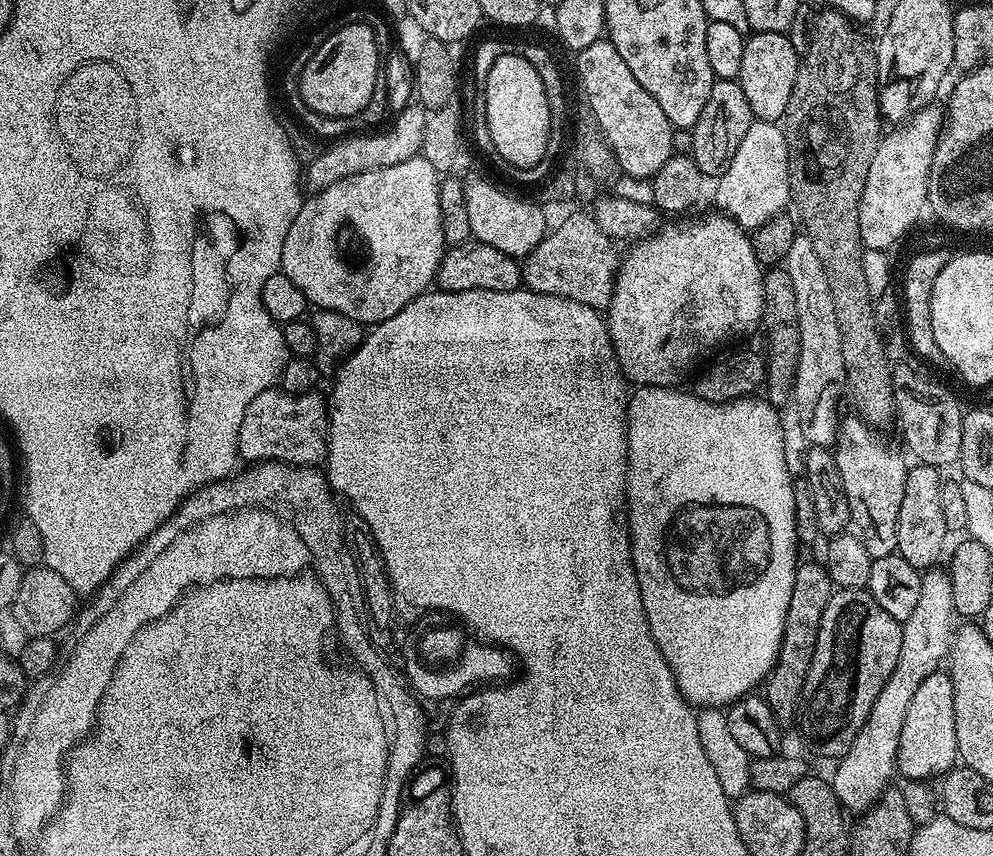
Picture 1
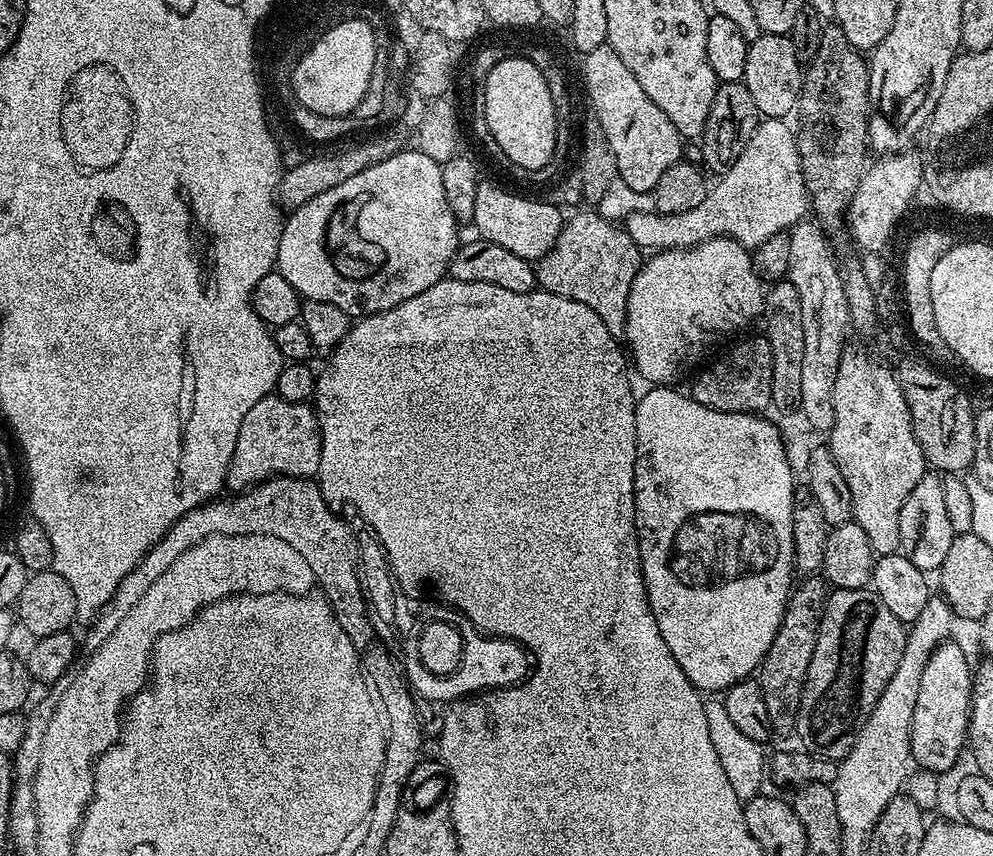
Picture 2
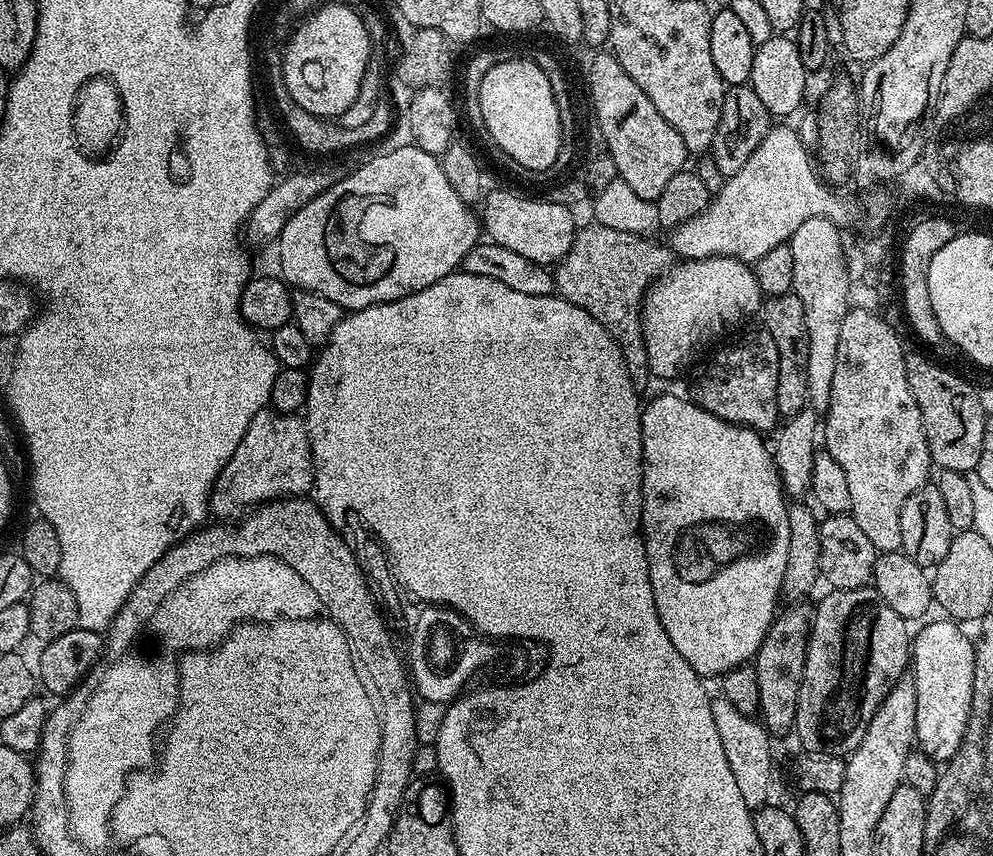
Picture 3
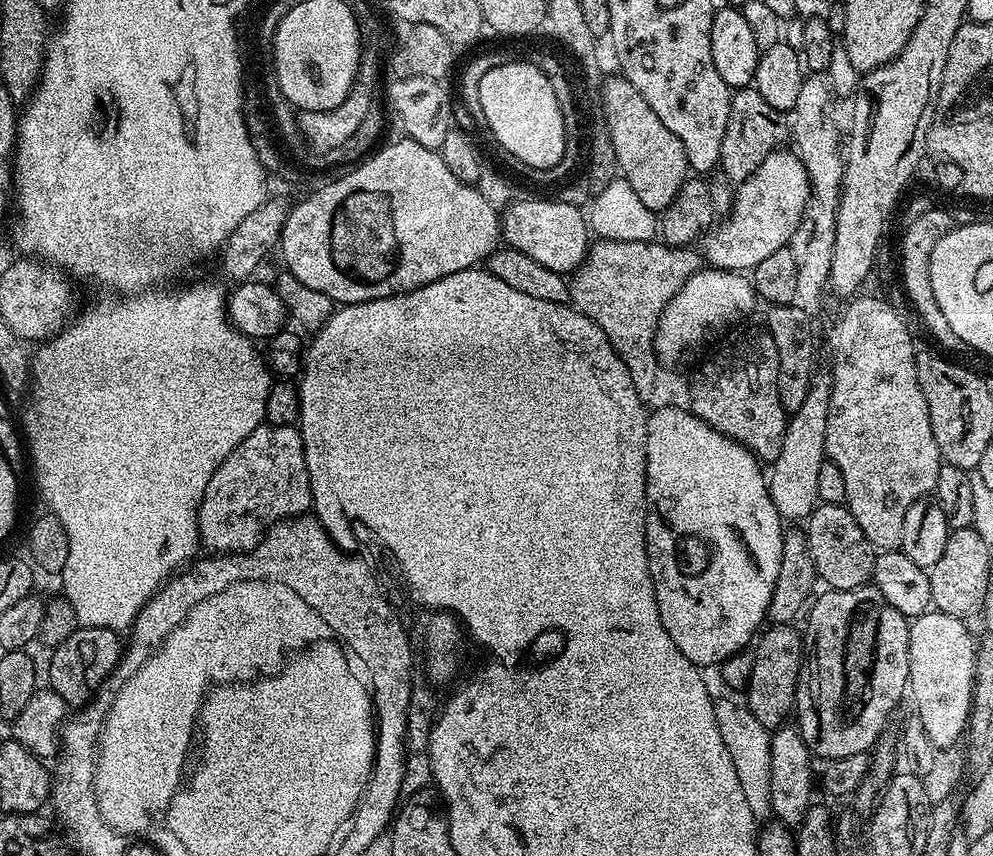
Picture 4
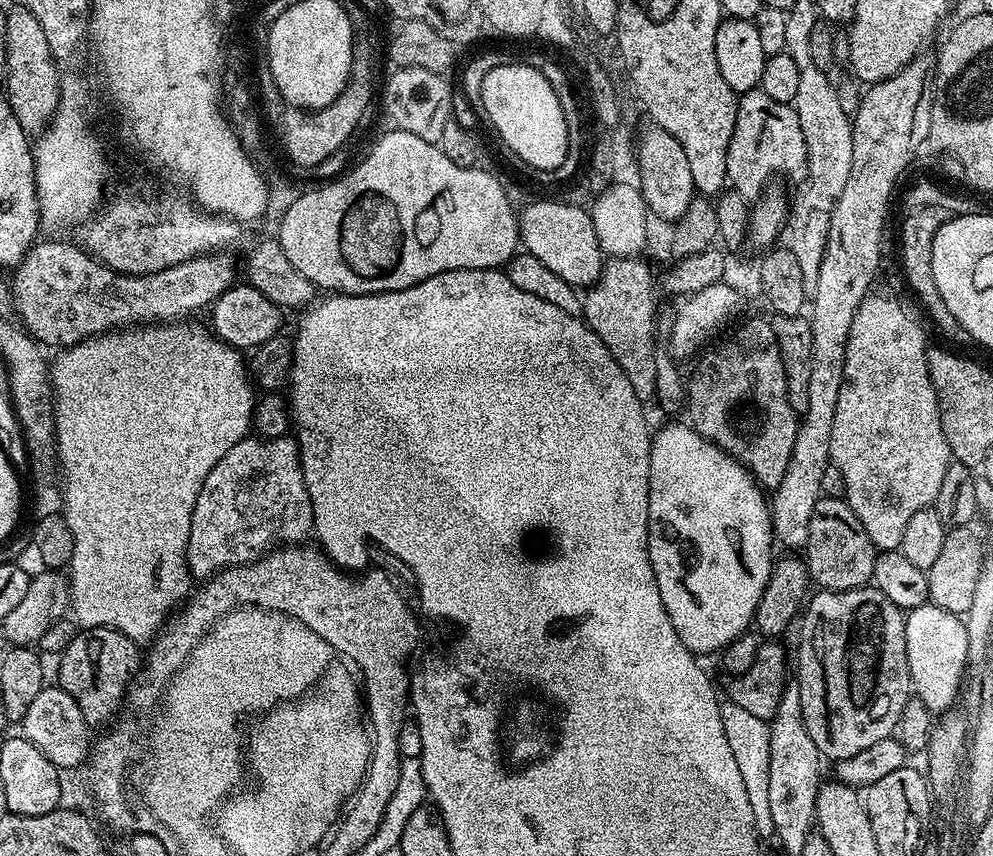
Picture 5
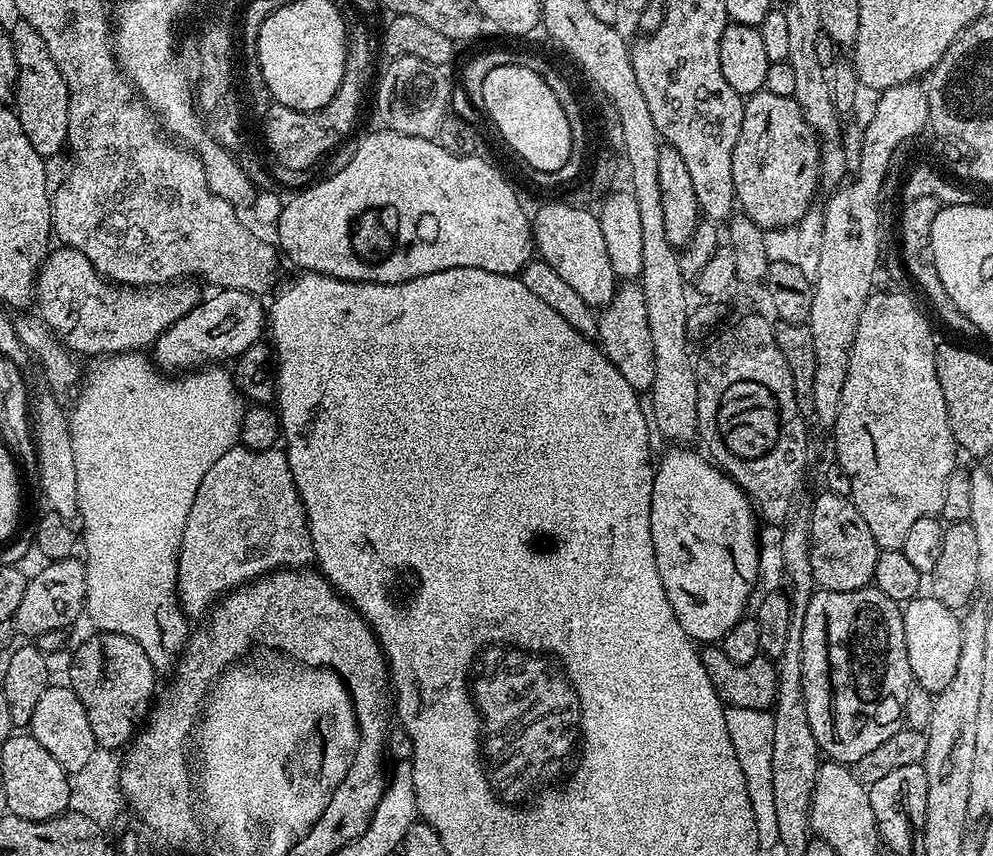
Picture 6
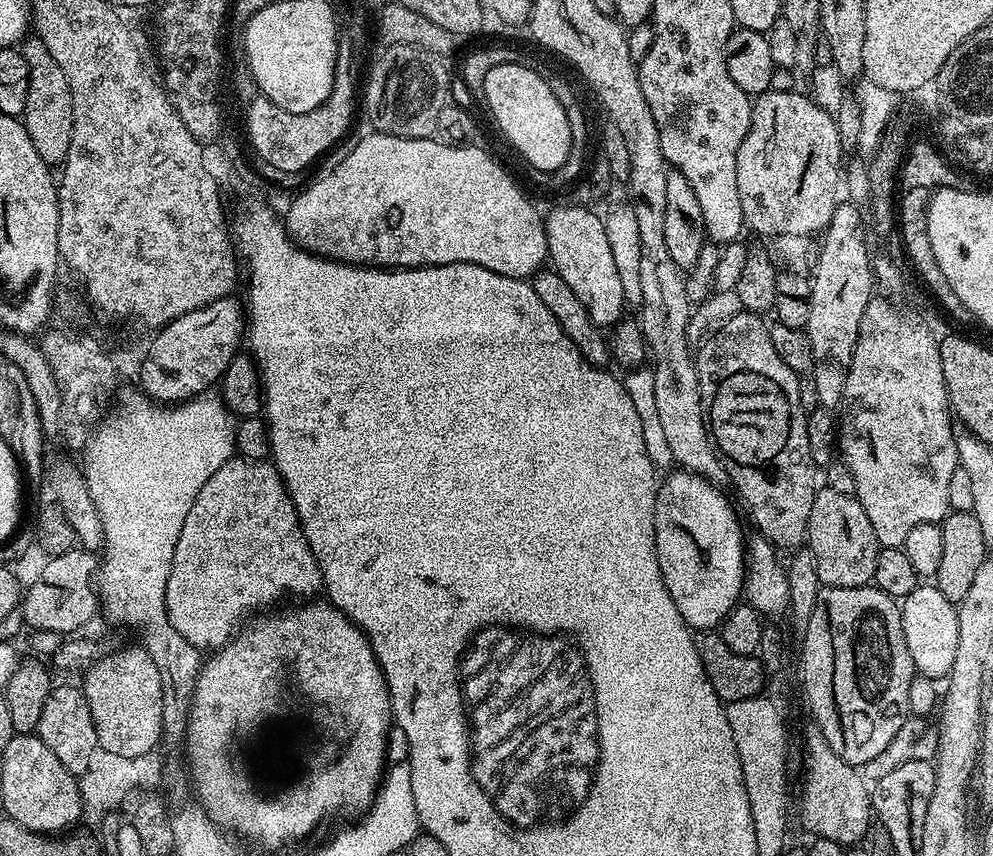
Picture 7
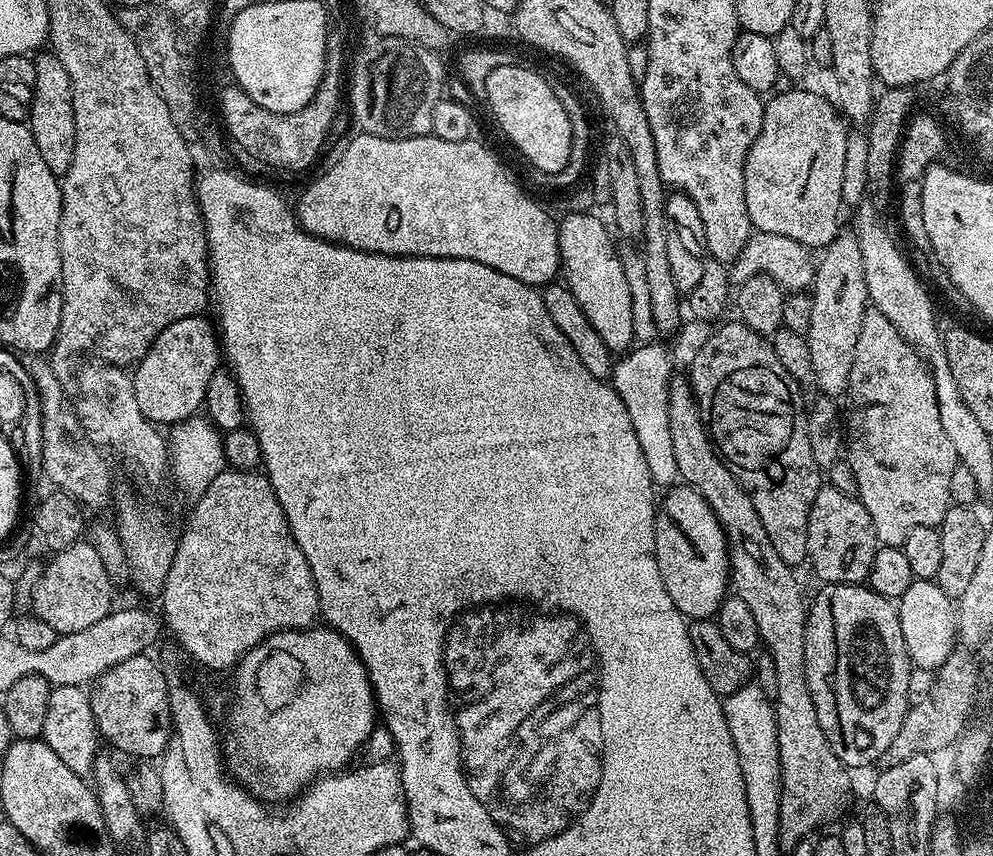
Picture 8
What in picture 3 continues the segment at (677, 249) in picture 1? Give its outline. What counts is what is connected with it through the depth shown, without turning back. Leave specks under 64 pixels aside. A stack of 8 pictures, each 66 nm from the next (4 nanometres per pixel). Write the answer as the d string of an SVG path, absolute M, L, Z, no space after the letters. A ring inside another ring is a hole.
M730 256L704 257L701 260L687 260L668 269L644 295L642 319L644 341L648 351L648 370L653 377L661 376L672 380L715 336L724 336L730 328L736 328L740 320L751 312L759 313L762 308L762 293L755 271L743 260Z

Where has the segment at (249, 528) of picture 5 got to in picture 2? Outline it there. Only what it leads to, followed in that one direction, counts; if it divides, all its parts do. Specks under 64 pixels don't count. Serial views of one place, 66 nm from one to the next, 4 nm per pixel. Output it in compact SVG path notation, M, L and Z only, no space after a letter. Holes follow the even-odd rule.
M270 395L262 398L242 418L242 430L238 430L238 442L234 442L234 454L228 467L227 487L239 494L249 486L263 484L274 476L315 477L320 461L320 423L311 403L284 400Z

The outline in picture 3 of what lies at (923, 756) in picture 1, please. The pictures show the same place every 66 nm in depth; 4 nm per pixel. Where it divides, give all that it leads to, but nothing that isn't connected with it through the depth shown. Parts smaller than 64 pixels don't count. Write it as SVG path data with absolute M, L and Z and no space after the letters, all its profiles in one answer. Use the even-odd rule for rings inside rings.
M951 618L925 623L910 644L910 677L917 688L915 743L937 762L948 762L962 746L974 692L976 650L961 625Z

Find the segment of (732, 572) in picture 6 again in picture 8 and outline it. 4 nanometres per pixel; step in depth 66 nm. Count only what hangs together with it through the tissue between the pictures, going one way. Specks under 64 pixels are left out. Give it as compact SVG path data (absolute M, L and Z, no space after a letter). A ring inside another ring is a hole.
M676 486L663 493L656 513L656 557L666 594L689 621L711 620L730 588L728 537L714 510L693 488Z

